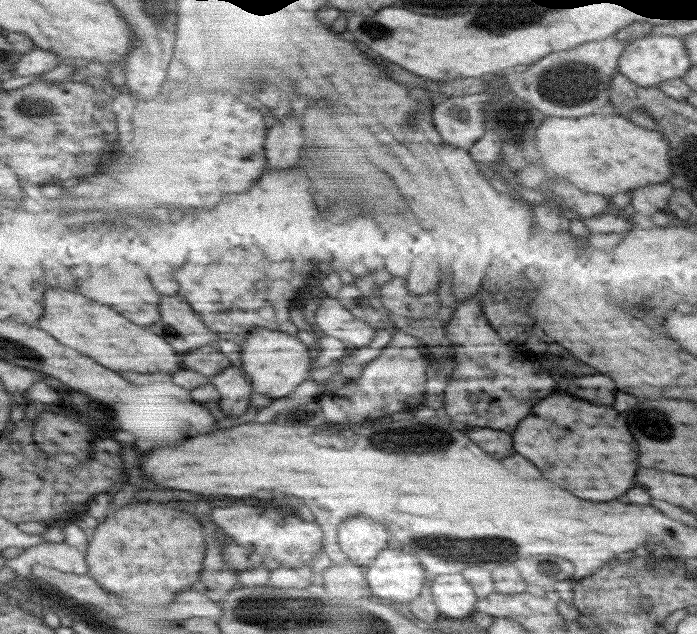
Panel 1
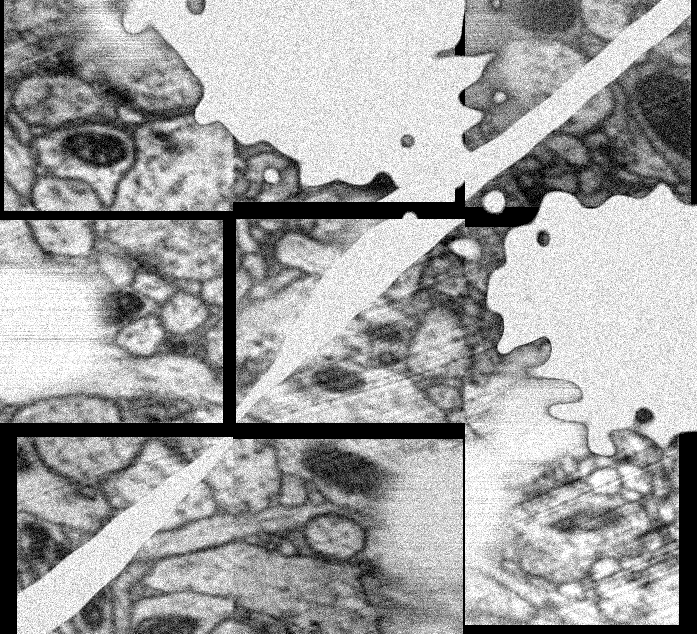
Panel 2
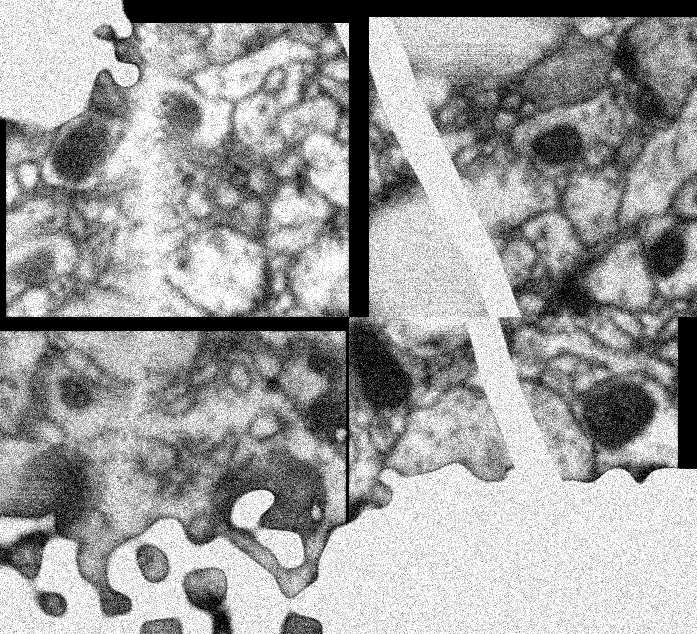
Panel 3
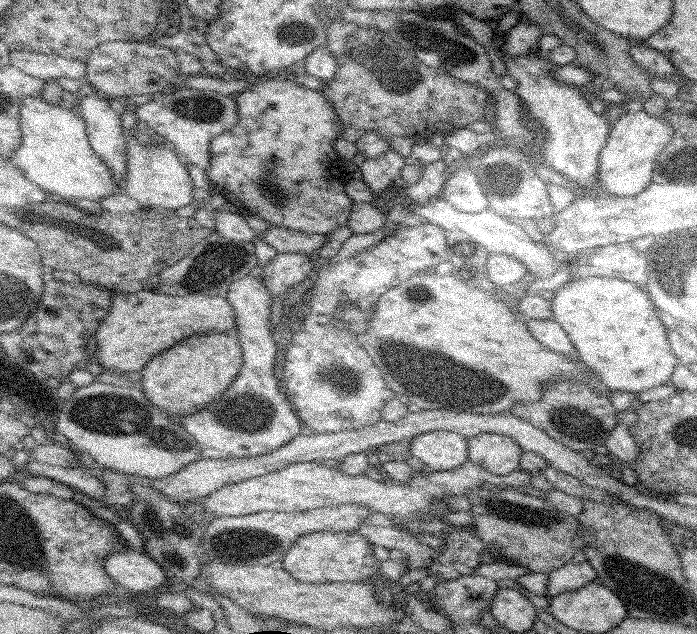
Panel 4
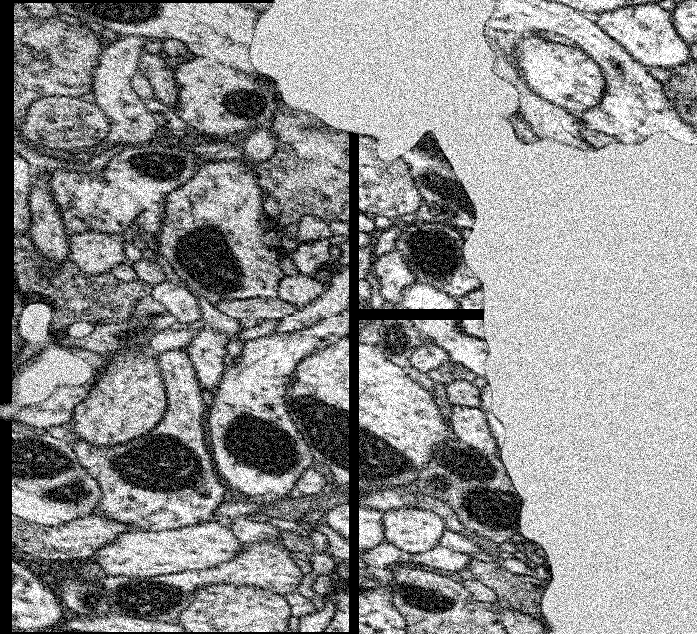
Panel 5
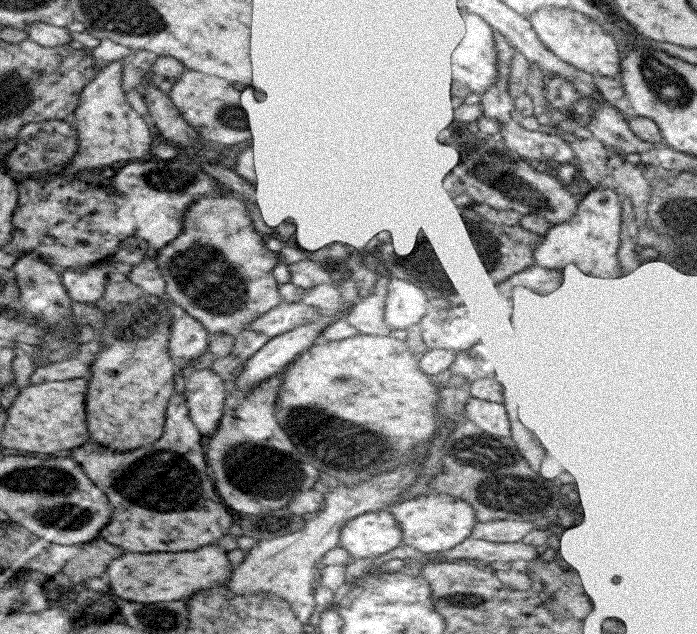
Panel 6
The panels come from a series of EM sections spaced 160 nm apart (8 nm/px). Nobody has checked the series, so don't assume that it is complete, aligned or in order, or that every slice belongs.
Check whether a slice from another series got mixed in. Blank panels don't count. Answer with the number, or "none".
3

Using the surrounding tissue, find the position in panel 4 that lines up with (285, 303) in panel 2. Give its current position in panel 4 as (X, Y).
(389, 249)

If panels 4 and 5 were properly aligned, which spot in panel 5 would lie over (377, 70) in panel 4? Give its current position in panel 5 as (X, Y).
(323, 142)

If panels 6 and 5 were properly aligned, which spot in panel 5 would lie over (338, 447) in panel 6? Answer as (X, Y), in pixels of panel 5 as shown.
(331, 435)

